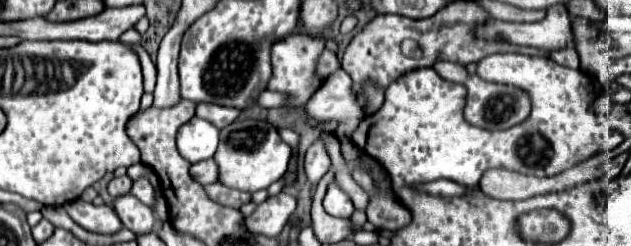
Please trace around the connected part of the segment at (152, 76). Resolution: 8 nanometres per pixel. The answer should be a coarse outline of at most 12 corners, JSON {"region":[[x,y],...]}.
{"region":[[140,43],[130,45],[140,57],[144,73],[144,91],[156,83],[156,65]]}

